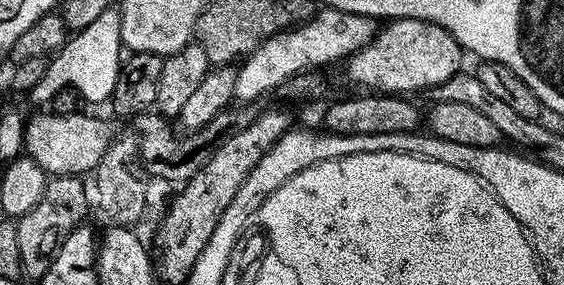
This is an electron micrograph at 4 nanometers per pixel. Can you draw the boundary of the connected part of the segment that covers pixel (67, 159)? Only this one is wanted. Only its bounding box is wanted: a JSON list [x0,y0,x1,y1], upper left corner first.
[23,110,114,176]

